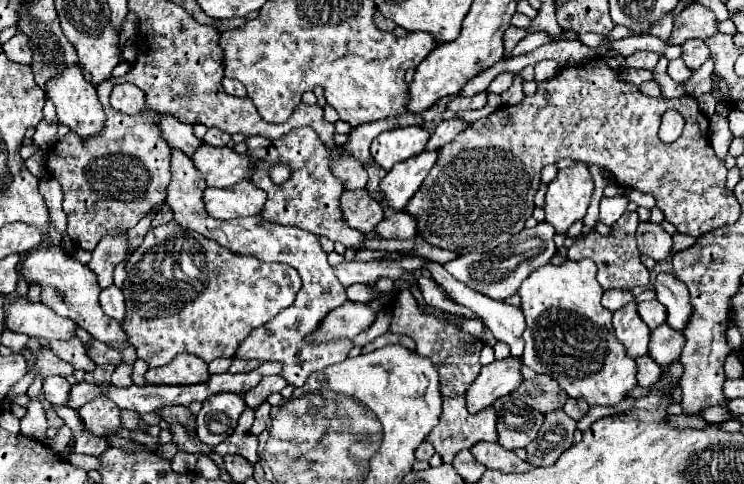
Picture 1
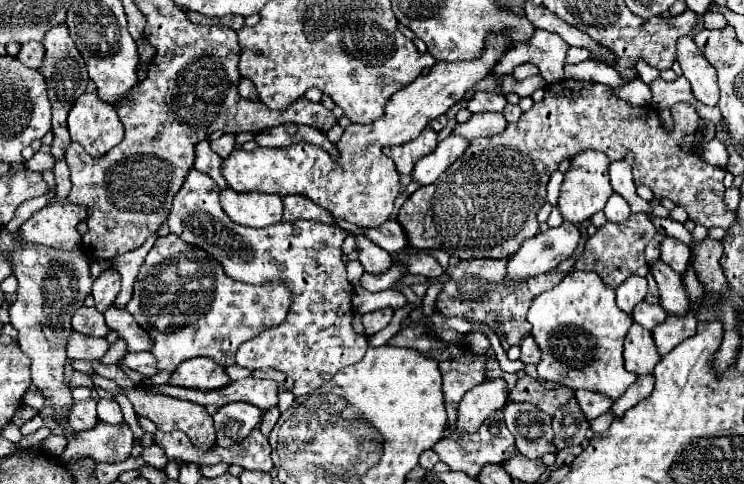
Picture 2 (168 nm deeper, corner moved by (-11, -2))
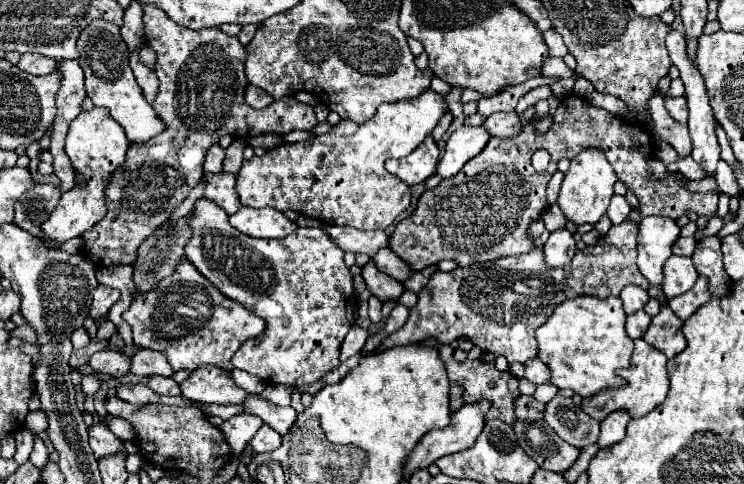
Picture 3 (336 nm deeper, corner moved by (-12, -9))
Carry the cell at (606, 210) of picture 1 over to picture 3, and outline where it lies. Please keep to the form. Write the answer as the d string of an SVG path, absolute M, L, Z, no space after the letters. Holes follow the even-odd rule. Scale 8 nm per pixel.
M614 195L612 201L610 201L610 207L608 207L606 215L610 217L612 225L620 225L628 217L630 211L632 211L632 207L628 205L628 201L622 195Z

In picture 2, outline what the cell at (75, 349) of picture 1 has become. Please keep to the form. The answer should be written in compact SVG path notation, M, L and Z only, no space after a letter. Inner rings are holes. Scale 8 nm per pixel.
M93 376L93 382L107 390L109 394L125 394L131 404L133 404L133 410L137 416L145 416L149 418L151 422L155 422L157 430L161 432L173 432L173 430L183 430L191 444L197 446L197 448L203 448L203 450L209 450L211 446L215 446L215 428L213 428L213 418L207 414L207 410L201 406L201 404L195 404L195 402L187 402L187 400L179 400L179 398L167 398L165 394L159 394L159 392L151 392L151 390L145 390L141 386L135 386L131 390L123 390L121 386L117 386L113 380L107 380L107 378L101 378L101 376Z

